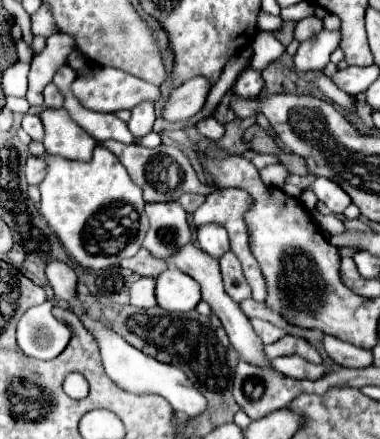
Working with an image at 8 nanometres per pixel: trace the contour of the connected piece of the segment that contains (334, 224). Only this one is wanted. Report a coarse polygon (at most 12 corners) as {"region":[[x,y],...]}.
{"region":[[310,215],[312,223],[330,235],[344,233],[344,225],[336,215]]}

